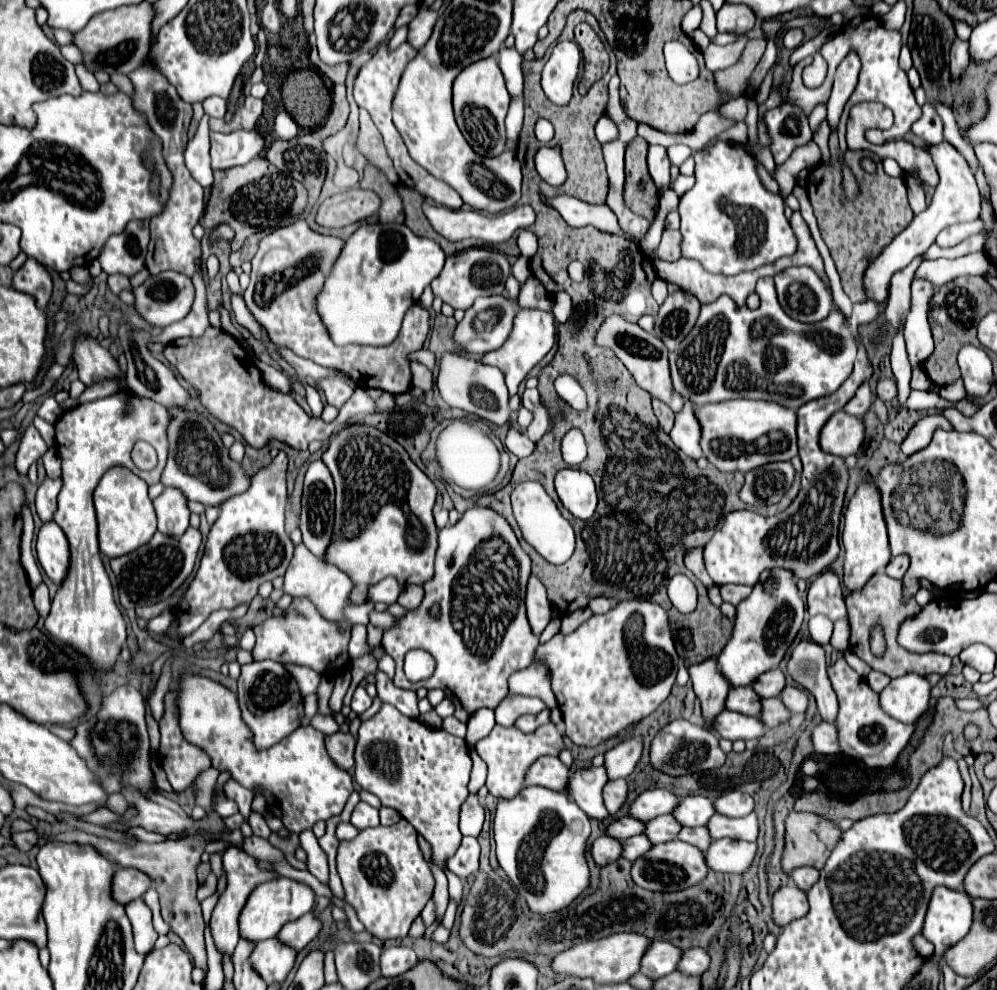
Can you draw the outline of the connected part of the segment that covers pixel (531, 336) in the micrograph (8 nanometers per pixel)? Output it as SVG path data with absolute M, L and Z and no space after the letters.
M521 308L519 314L515 316L515 326L513 332L509 336L509 340L493 352L487 352L481 362L485 364L493 364L497 366L503 374L505 374L505 382L510 397L517 394L517 386L521 384L521 380L545 358L545 354L553 348L555 344L555 334L557 334L557 324L555 324L555 316L553 312L543 312L537 308Z

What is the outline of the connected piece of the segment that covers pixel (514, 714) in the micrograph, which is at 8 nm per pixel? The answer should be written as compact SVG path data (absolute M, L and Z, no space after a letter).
M507 696L497 708L495 708L495 722L503 726L513 726L513 722L523 714L539 714L545 710L545 702L539 698L527 698L527 696Z

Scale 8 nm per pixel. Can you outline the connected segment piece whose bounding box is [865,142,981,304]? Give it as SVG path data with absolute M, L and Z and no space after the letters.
M947 142L931 146L929 152L931 152L931 156L935 160L935 166L937 166L937 172L939 172L939 178L941 178L939 186L935 188L931 204L927 206L925 212L917 214L911 220L911 224L903 232L899 232L887 248L883 248L883 252L865 270L865 294L867 294L867 300L873 300L877 304L887 300L891 276L895 272L903 270L915 256L921 256L935 242L935 236L945 226L959 224L959 222L973 222L981 214L979 188L977 188L977 182L975 182L975 178L973 178L973 174L969 170L969 164L965 162L965 158Z

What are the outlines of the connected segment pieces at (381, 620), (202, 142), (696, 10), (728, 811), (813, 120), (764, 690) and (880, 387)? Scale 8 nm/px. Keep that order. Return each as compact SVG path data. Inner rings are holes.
M371 612L371 624L375 628L381 628L383 632L389 630L389 628L393 628L395 622L397 622L397 618L393 614L387 614L387 612Z
M205 114L199 123L195 136L187 144L187 168L191 176L197 176L197 180L207 186L205 176L213 176L211 170L211 158L209 158L209 116Z
M695 2L693 4L693 8L683 16L683 20L681 20L681 26L683 26L683 30L691 36L693 34L693 30L697 30L699 28L699 18L701 18L701 8L699 8L699 4Z
M739 790L727 792L723 796L719 796L715 802L715 812L729 816L729 818L739 818L739 816L747 816L749 812L753 812L753 798L749 794L743 794Z
M820 104L814 108L809 116L809 125L813 132L815 132L820 123L826 118L827 106L826 104Z
M773 668L771 672L763 672L763 676L759 676L759 680L755 680L755 684L751 684L751 688L761 698L779 696L781 690L785 688L785 674L779 668Z
M879 380L875 392L877 392L877 398L881 398L885 404L889 404L893 400L893 396L897 394L897 384L893 380Z

